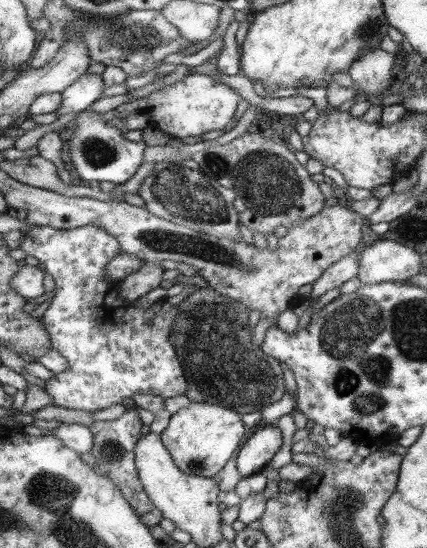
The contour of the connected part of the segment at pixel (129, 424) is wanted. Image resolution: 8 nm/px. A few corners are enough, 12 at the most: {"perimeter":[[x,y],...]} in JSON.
{"perimeter":[[139,408],[91,423],[95,470],[111,478],[147,528],[162,511],[135,463]]}

